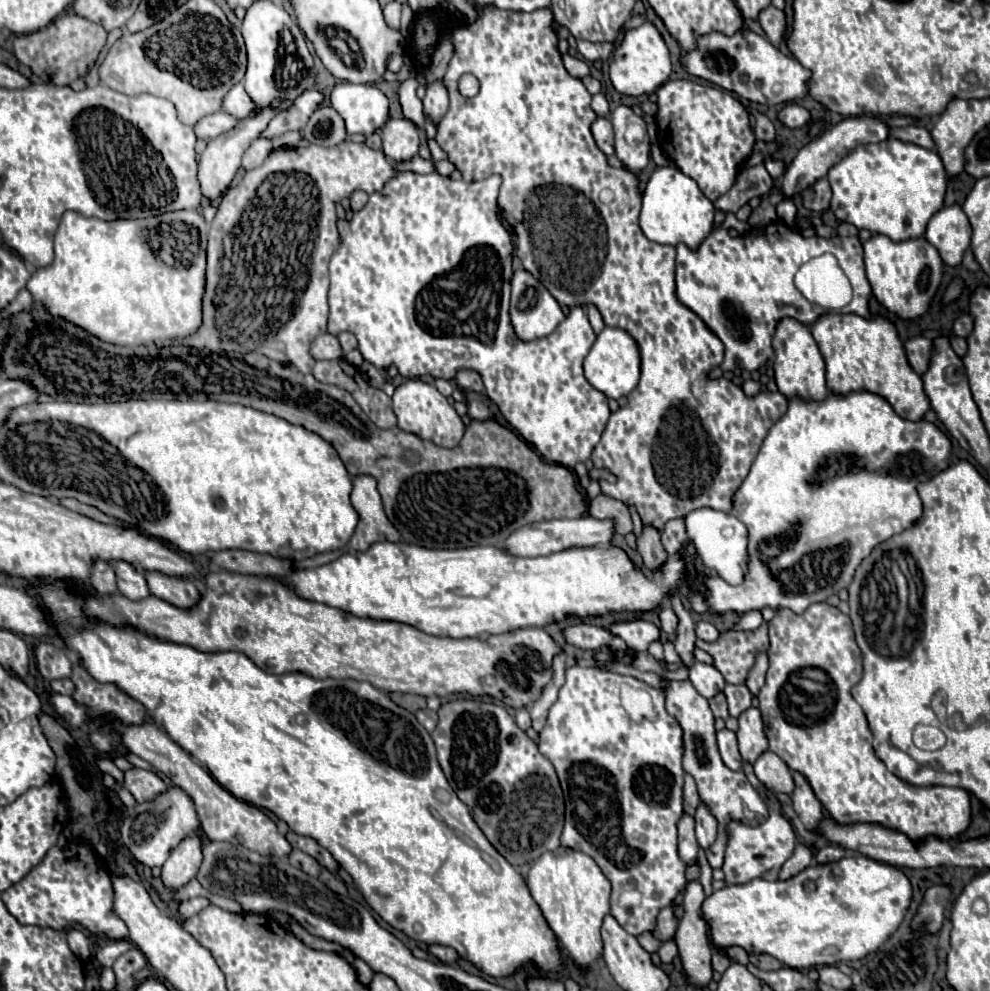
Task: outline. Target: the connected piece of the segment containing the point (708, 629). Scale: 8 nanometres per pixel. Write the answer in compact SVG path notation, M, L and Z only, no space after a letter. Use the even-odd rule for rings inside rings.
M698 621L696 623L696 637L702 639L702 641L708 641L708 643L714 643L718 639L718 629L714 625L710 625L708 621Z

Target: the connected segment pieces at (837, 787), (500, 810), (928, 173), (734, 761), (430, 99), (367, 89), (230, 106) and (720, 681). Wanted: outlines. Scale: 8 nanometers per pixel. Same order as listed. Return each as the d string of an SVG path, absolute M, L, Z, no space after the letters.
M814 603L796 615L790 609L778 609L770 621L770 667L766 685L758 693L758 709L764 719L768 749L774 751L790 769L802 773L814 795L834 821L840 825L856 825L858 821L874 821L886 829L906 833L910 841L926 841L926 837L942 837L946 841L960 837L970 827L970 797L956 787L914 787L898 779L874 755L872 733L862 707L852 697L852 687L862 679L862 655L854 641L852 621L828 603Z
M458 699L444 703L438 711L438 727L432 733L436 743L440 767L462 803L470 807L470 813L488 841L508 861L534 861L544 851L560 847L560 833L564 825L564 797L552 763L538 753L538 747L528 735L514 723L502 705L480 699Z
M898 139L858 145L828 171L828 181L832 185L830 209L840 221L886 235L892 241L922 237L930 217L944 207L946 173L936 151Z
M722 729L722 731L716 733L716 739L718 739L718 751L720 751L720 757L722 757L724 765L730 767L732 771L740 771L742 759L740 759L740 753L738 753L736 733L728 731L728 729Z
M438 79L438 81L430 81L430 83L426 85L424 111L432 117L434 123L438 123L440 117L448 111L448 91L446 91L442 79Z
M338 83L330 95L332 107L346 123L346 133L372 135L388 119L388 99L376 85Z
M242 83L234 85L228 91L228 95L224 97L224 111L232 113L238 119L250 117L250 113L254 113L254 101L250 101L250 97L246 97L246 89Z
M698 661L690 667L690 681L696 687L696 691L706 699L714 697L716 693L724 691L724 687L726 687L724 677L720 675L720 671L714 665L698 663Z

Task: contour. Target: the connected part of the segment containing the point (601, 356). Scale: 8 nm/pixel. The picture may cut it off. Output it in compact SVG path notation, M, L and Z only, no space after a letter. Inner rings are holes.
M604 327L596 343L592 345L588 357L584 359L584 375L606 397L620 399L628 395L638 385L640 379L640 353L634 337L630 337L630 333L626 333L624 329Z

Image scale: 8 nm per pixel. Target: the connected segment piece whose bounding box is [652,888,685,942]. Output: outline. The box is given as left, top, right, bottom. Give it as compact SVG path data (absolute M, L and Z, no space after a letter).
M685 888L679 892L670 907L666 907L659 912L656 926L652 931L656 939L665 942L674 937L679 925L679 920L674 915L674 909L683 902L684 893Z

